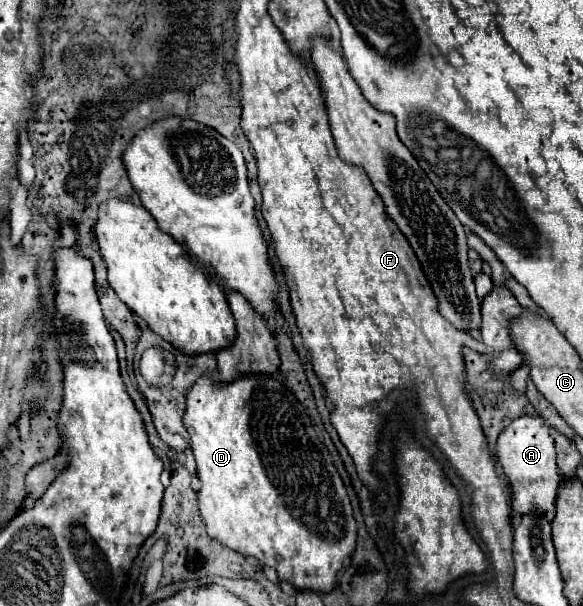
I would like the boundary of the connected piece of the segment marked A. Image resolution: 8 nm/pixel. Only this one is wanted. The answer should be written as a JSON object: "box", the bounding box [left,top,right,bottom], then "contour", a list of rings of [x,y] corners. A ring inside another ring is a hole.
{"box":[496,413,562,515],"contour":[[[524,413],[514,419],[498,437],[496,455],[498,461],[512,483],[512,509],[522,515],[532,509],[542,509],[544,513],[552,513],[556,507],[556,493],[562,483],[562,477],[556,467],[556,451],[550,423],[538,413]]]}

